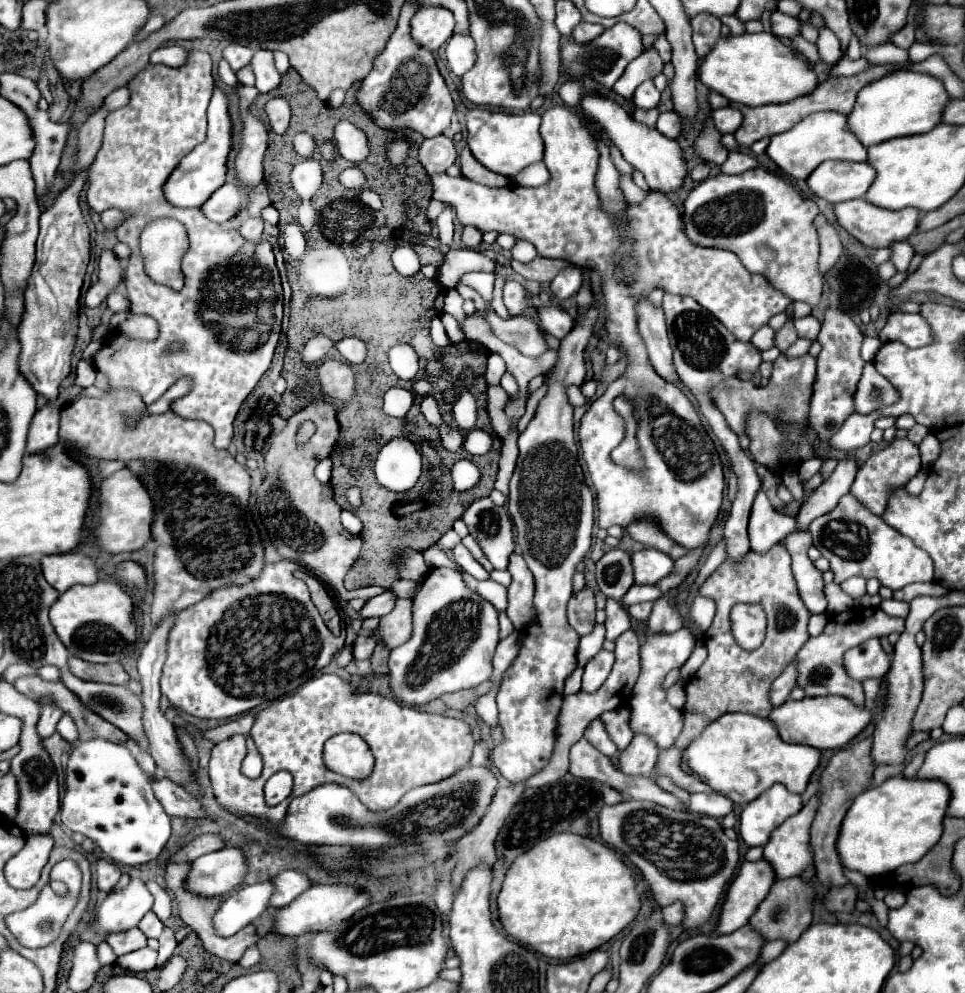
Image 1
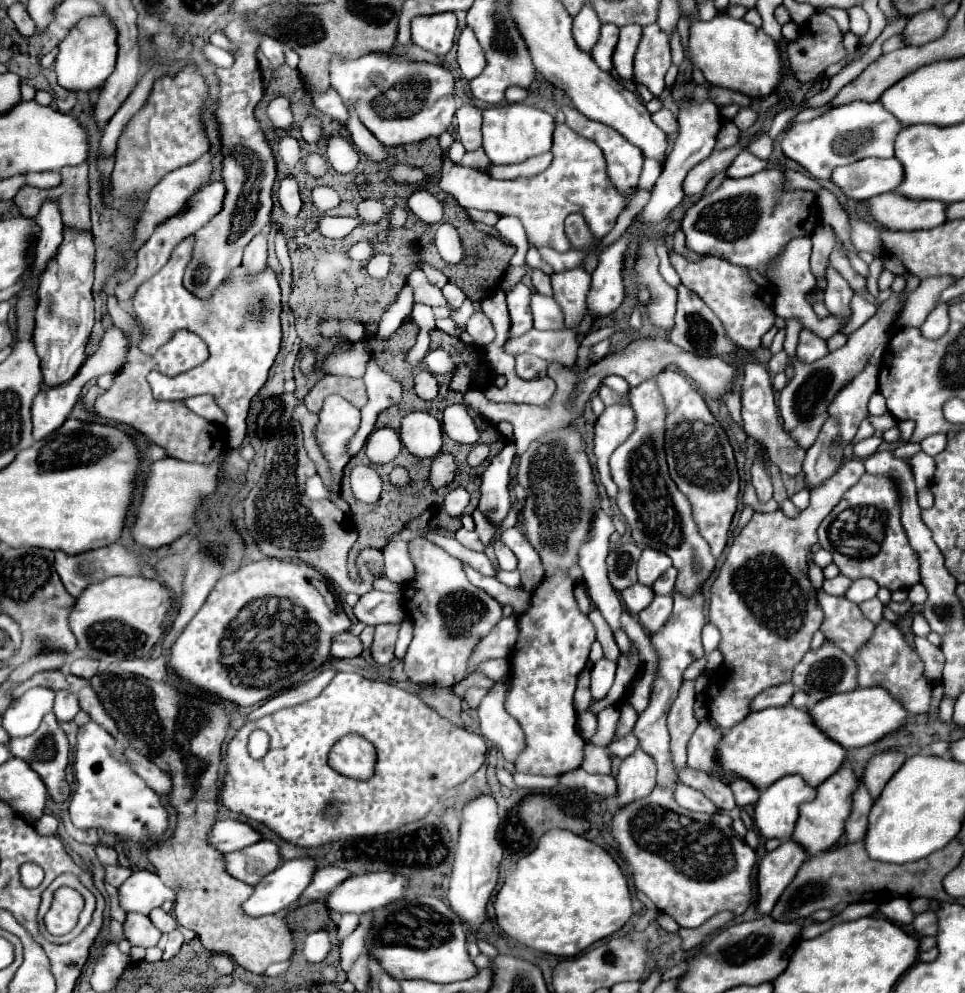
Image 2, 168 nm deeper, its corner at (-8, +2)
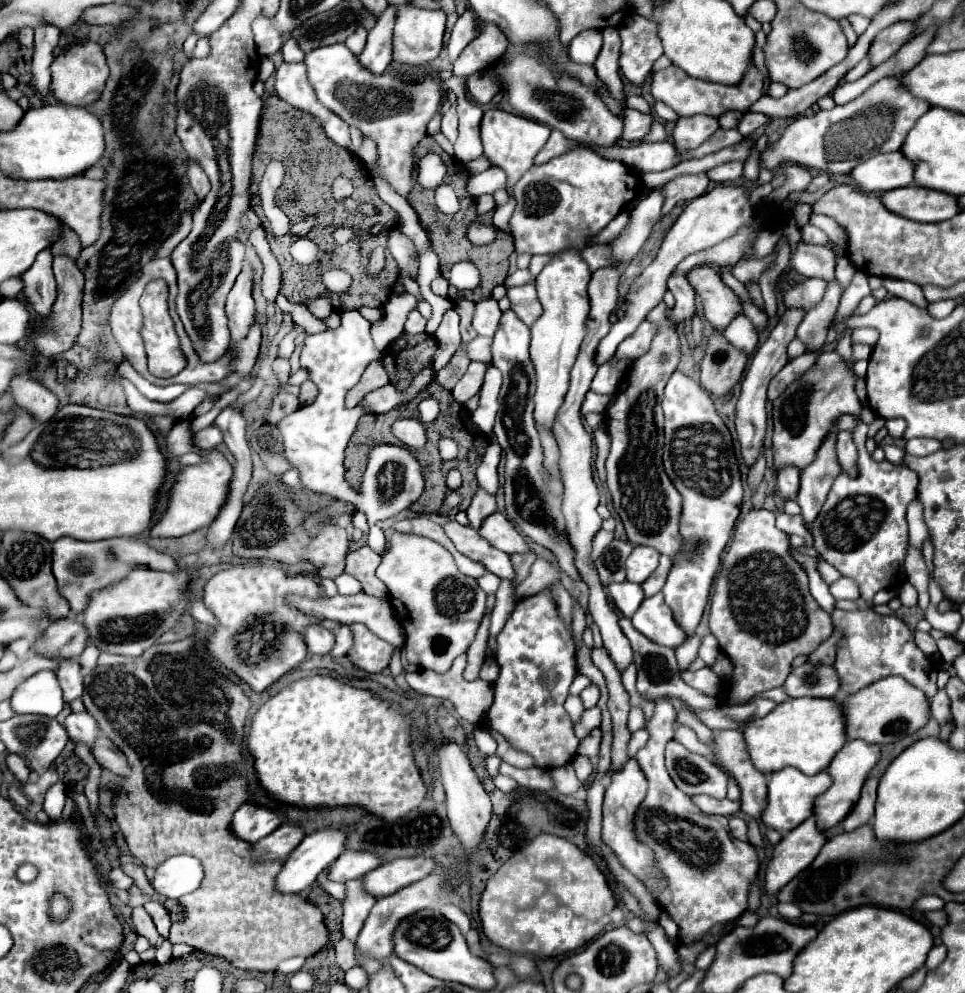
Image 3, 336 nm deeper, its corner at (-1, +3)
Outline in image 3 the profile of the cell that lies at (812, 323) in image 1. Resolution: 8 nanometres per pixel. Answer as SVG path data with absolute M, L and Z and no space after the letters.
M808 278L802 284L796 284L796 286L788 288L782 294L782 300L784 300L784 304L788 308L796 308L798 306L802 310L810 310L810 308L814 308L822 300L822 296L826 292L826 286L828 284L824 284L824 280Z

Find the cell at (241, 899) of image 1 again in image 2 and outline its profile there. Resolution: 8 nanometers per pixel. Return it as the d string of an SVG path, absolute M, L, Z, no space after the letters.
M313 857L285 861L273 873L263 877L259 885L255 885L253 895L243 903L243 911L251 917L261 917L287 909L307 889L315 869L317 861Z

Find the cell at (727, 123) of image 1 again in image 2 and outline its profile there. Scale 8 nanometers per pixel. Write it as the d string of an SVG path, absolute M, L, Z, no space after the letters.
M741 109L733 123L739 127L739 131L747 131L753 123L757 121L757 111L755 109Z

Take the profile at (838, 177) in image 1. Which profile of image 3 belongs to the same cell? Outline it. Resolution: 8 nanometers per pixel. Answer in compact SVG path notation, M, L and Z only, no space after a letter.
M890 152L890 154L878 154L870 160L858 164L850 178L858 184L862 192L886 192L902 186L912 184L914 166L908 158L902 156L902 152Z

